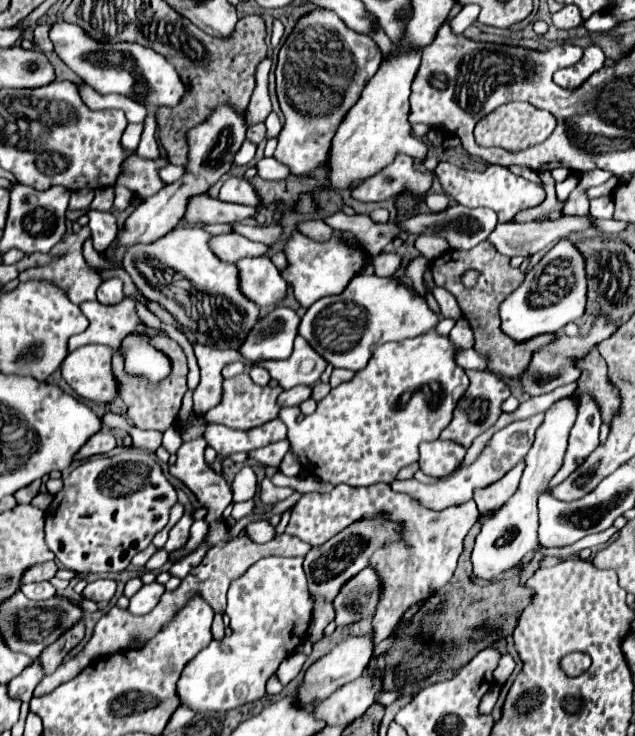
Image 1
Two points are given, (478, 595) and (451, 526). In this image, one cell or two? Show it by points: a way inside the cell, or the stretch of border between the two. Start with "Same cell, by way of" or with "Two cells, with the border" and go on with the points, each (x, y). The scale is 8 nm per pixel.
Two cells, with the border (422, 601), (427, 601), (427, 597), (430, 597), (431, 593), (437, 592), (452, 579), (459, 557), (463, 552), (464, 540), (472, 526), (479, 521)

